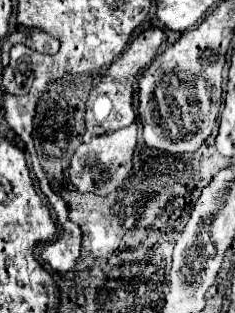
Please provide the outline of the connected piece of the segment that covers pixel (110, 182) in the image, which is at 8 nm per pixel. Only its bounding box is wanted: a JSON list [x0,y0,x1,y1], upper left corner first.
[71,123,139,195]

